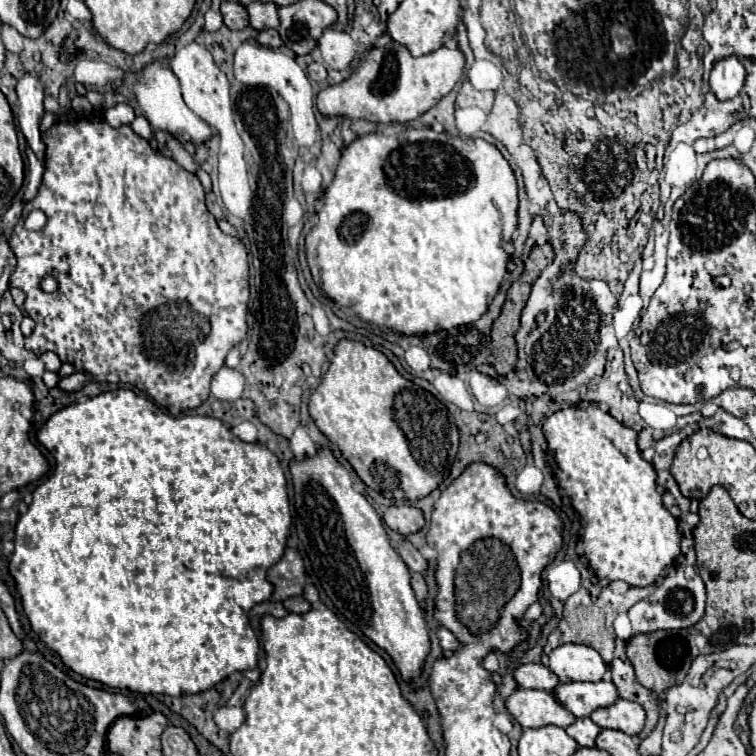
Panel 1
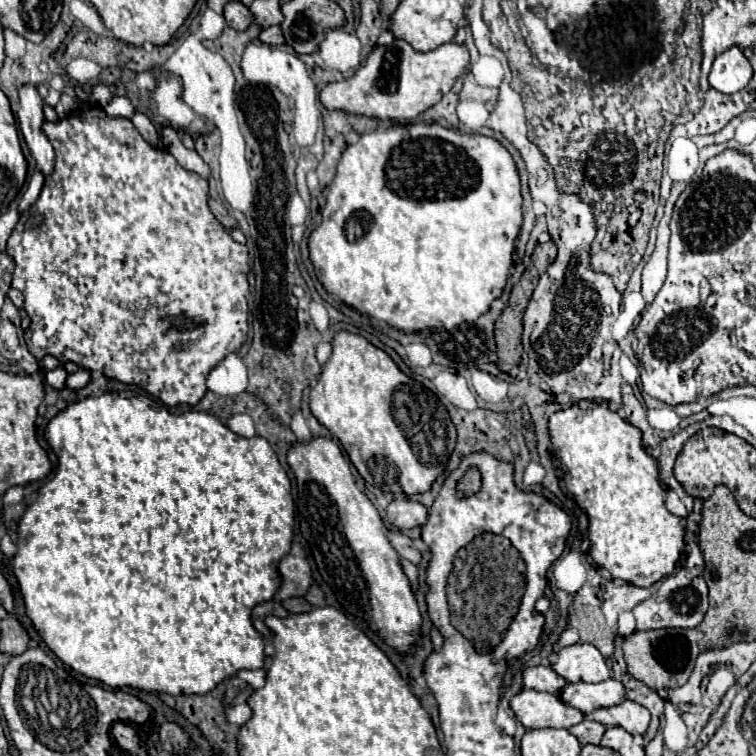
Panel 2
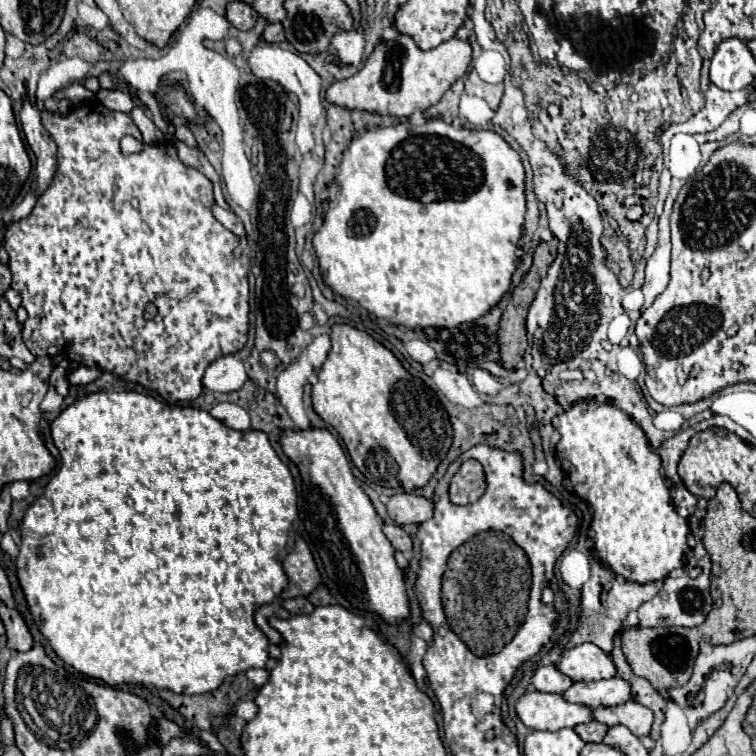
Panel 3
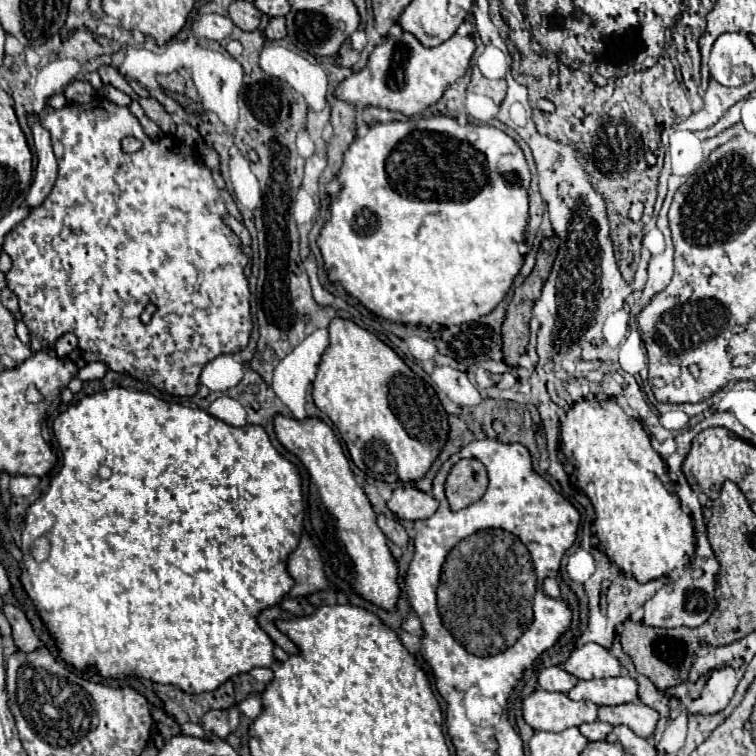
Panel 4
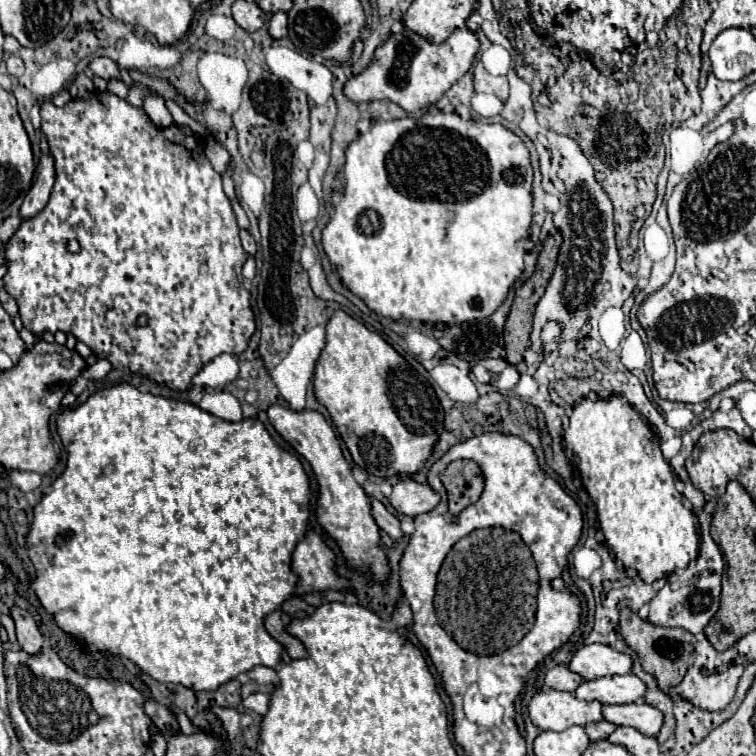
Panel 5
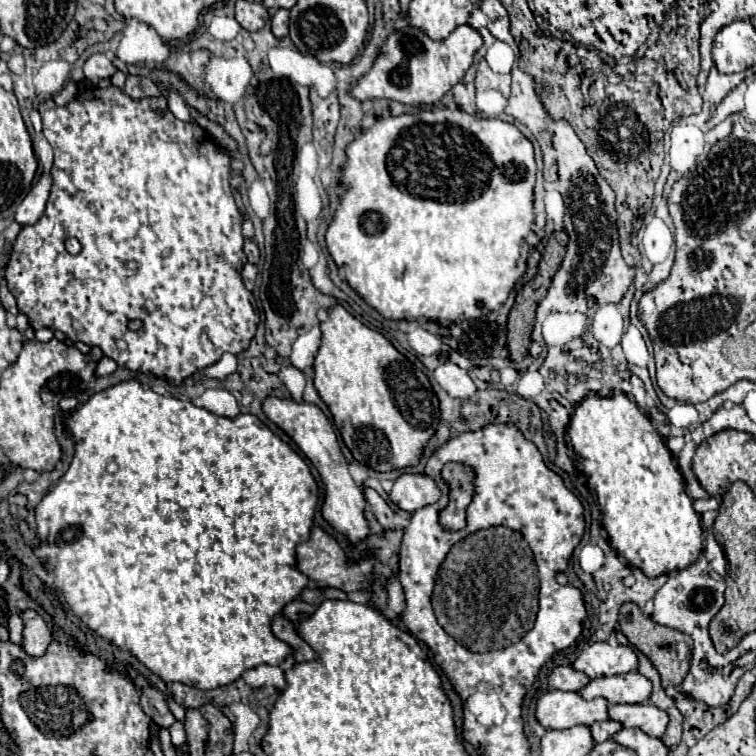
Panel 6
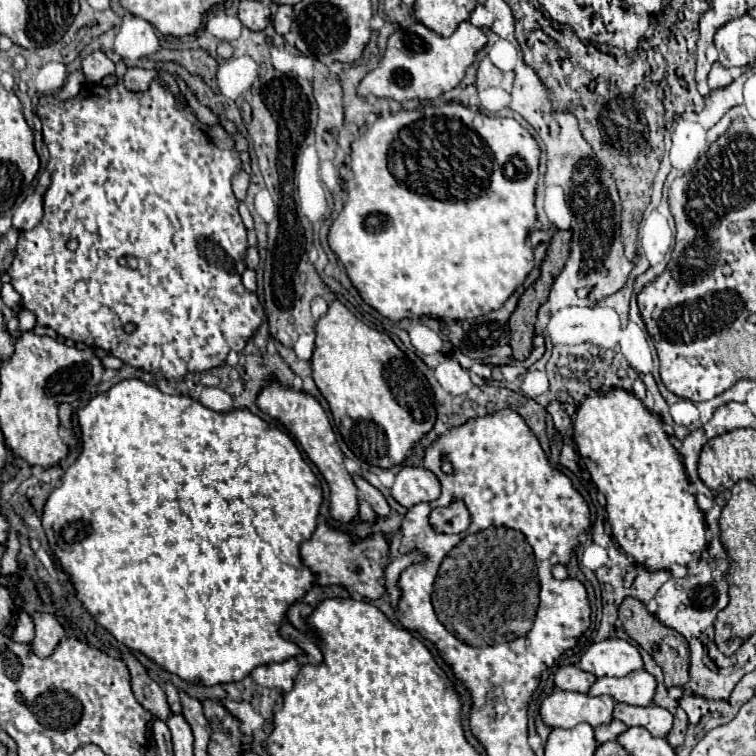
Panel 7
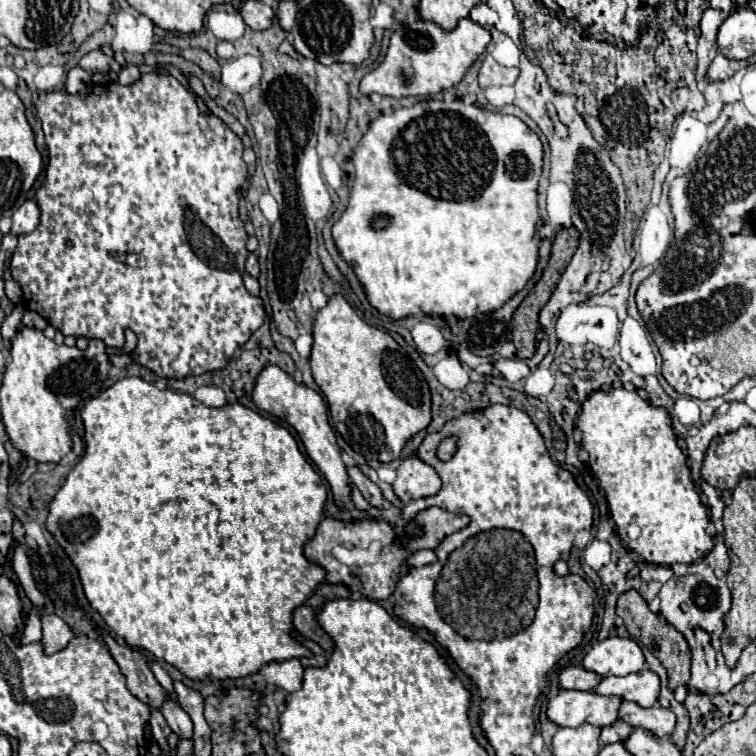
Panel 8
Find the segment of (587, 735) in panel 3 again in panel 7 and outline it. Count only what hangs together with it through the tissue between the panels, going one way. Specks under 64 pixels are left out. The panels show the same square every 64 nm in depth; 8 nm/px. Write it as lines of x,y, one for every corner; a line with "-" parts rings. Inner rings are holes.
612,720
608,724
600,724
594,728
594,736
598,744
604,744
608,740
616,740
618,734
622,734
626,730
626,724
622,724
620,720

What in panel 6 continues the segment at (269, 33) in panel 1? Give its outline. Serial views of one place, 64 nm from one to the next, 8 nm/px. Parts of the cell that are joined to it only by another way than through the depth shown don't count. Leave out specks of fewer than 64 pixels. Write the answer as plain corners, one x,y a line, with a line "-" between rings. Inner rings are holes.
278,10
272,16
272,34
276,38
284,38
288,34
288,10

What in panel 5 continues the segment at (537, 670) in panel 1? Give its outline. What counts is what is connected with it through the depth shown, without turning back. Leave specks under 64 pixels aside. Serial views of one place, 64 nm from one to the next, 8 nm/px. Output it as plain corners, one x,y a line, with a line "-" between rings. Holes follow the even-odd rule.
560,664
554,666
552,670
546,672
544,676
544,686
552,688
552,690
564,690
564,692
574,692
574,688
578,688
578,684
582,682
582,678
574,672
568,670
568,666

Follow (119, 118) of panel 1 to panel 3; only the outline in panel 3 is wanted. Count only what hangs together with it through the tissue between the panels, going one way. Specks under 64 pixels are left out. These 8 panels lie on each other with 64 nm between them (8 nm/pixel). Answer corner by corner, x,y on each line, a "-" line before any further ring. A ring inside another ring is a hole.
100,90
98,94
98,100
112,112
124,112
124,114
130,114
132,108
134,108
134,102
130,98
130,94
126,92
120,92
120,90

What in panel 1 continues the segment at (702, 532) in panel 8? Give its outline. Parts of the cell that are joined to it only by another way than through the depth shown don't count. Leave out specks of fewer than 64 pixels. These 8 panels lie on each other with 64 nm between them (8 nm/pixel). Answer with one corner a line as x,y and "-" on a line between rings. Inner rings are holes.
594,404
558,410
544,420
542,430
548,448
554,450
558,466
558,474
554,474
556,482
584,522
584,558
592,572
600,580
624,580
630,586
650,586
660,576
666,576
680,554
678,520
664,508
662,496
656,492
656,472
650,462
642,460
636,446
636,432
616,422
608,412
602,412

